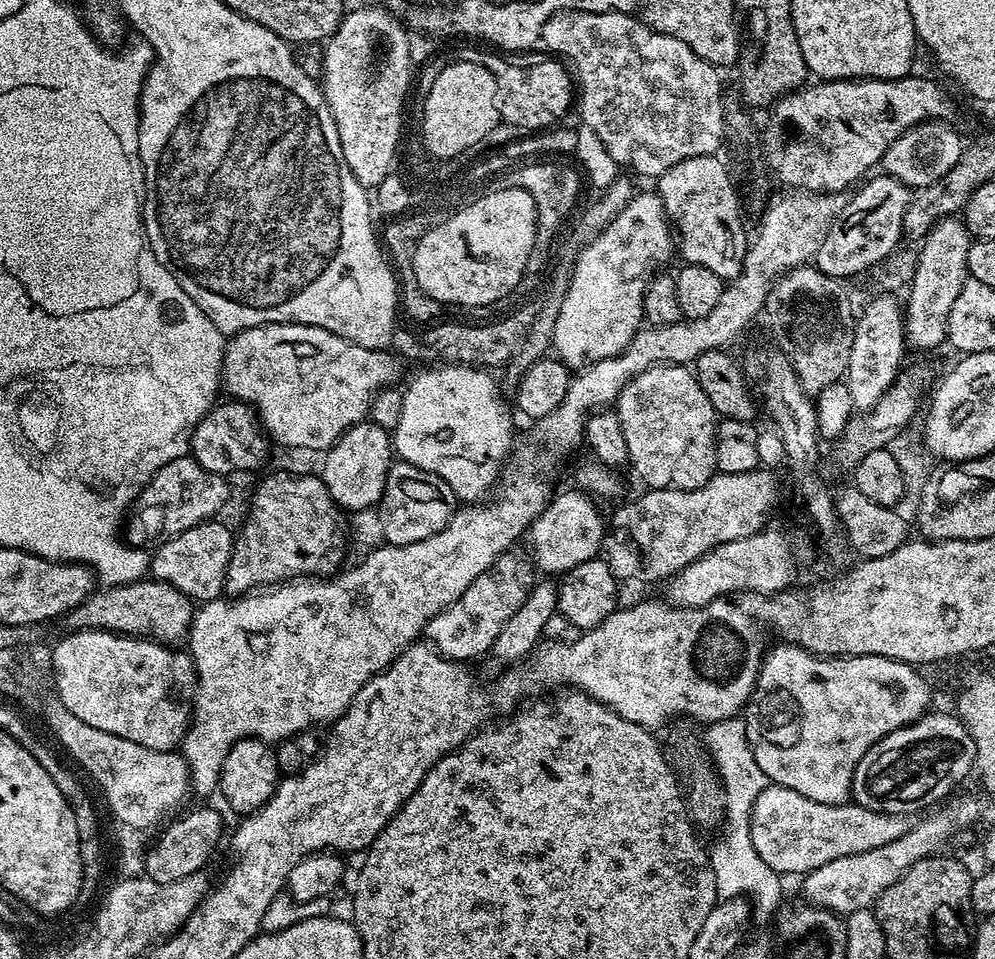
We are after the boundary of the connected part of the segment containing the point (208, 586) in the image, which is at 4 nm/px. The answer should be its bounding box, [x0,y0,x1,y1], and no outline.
[150,518,234,601]

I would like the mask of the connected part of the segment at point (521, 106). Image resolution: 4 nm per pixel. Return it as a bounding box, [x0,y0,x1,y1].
[486,54,574,130]

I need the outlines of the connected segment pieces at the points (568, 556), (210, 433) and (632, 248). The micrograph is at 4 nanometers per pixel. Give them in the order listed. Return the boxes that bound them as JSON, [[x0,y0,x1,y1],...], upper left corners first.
[[526,491,606,572],[190,402,270,477],[551,191,678,370]]

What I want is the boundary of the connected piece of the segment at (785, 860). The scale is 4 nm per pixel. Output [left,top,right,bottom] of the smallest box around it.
[750,783,917,874]

